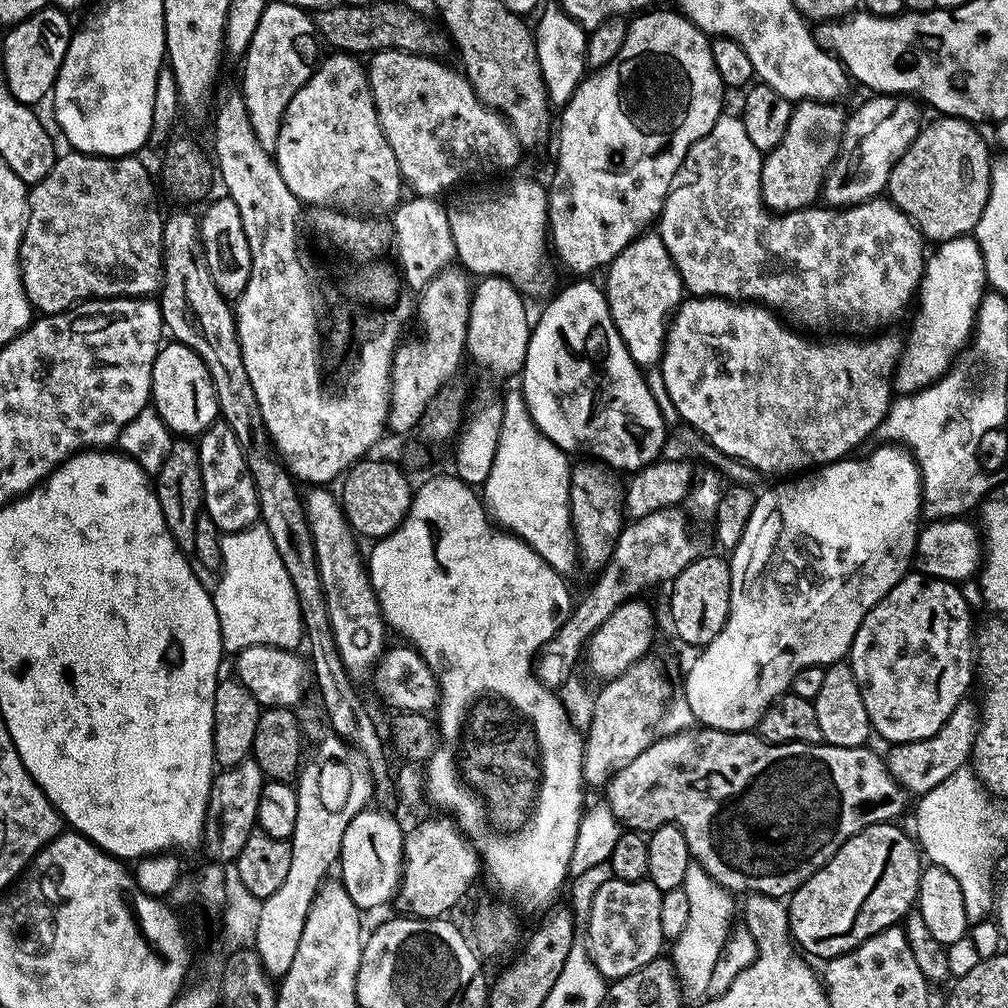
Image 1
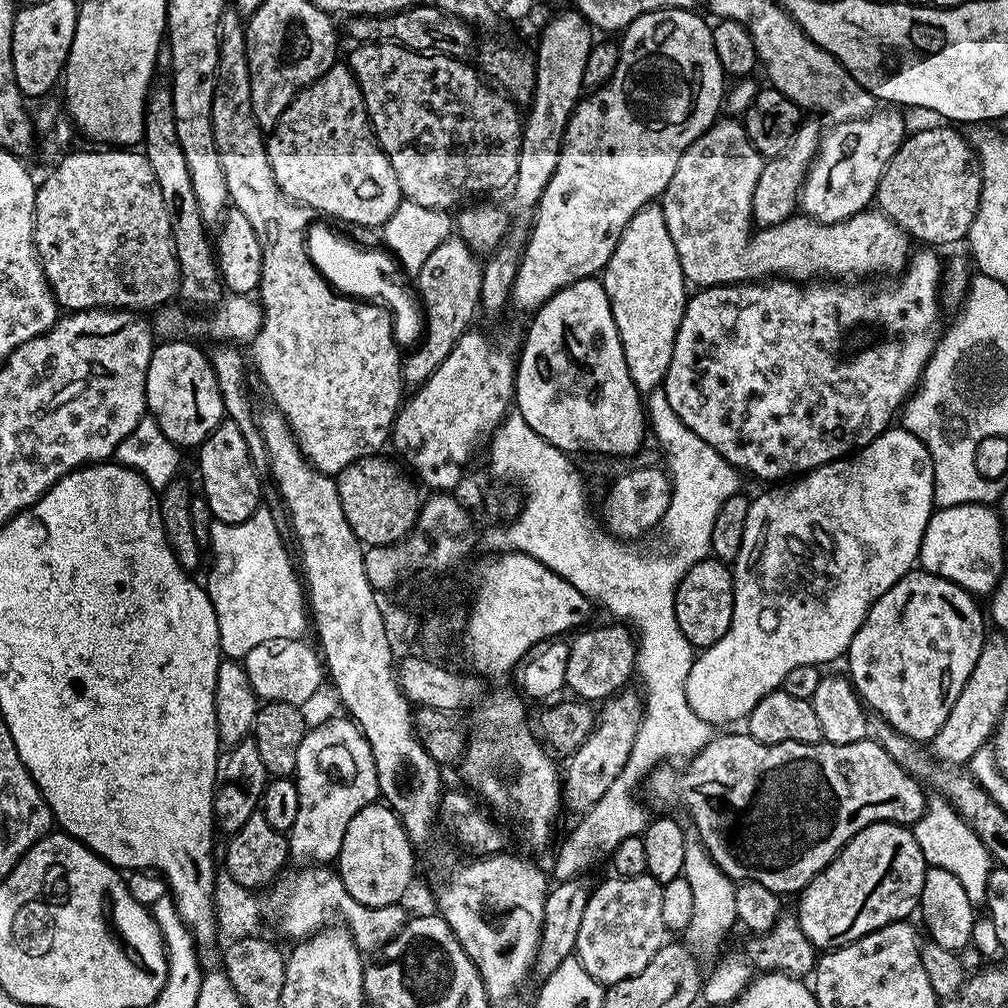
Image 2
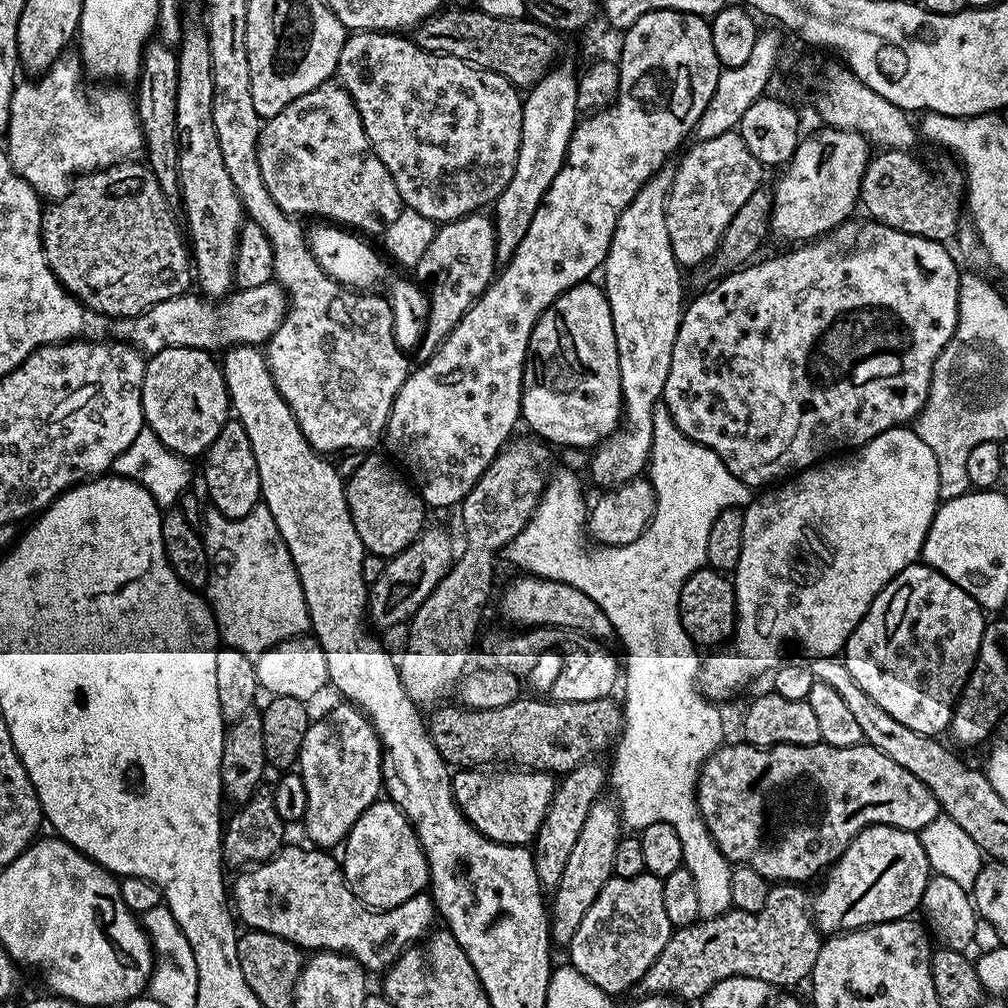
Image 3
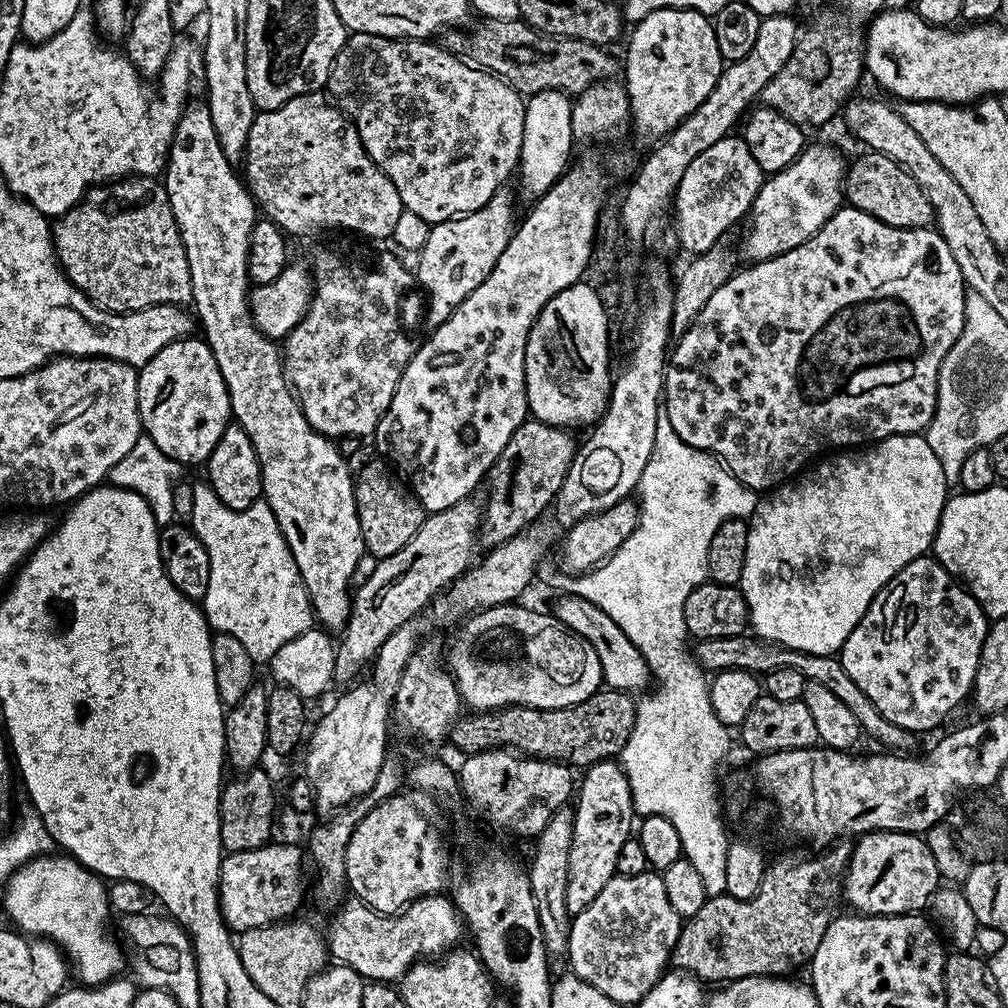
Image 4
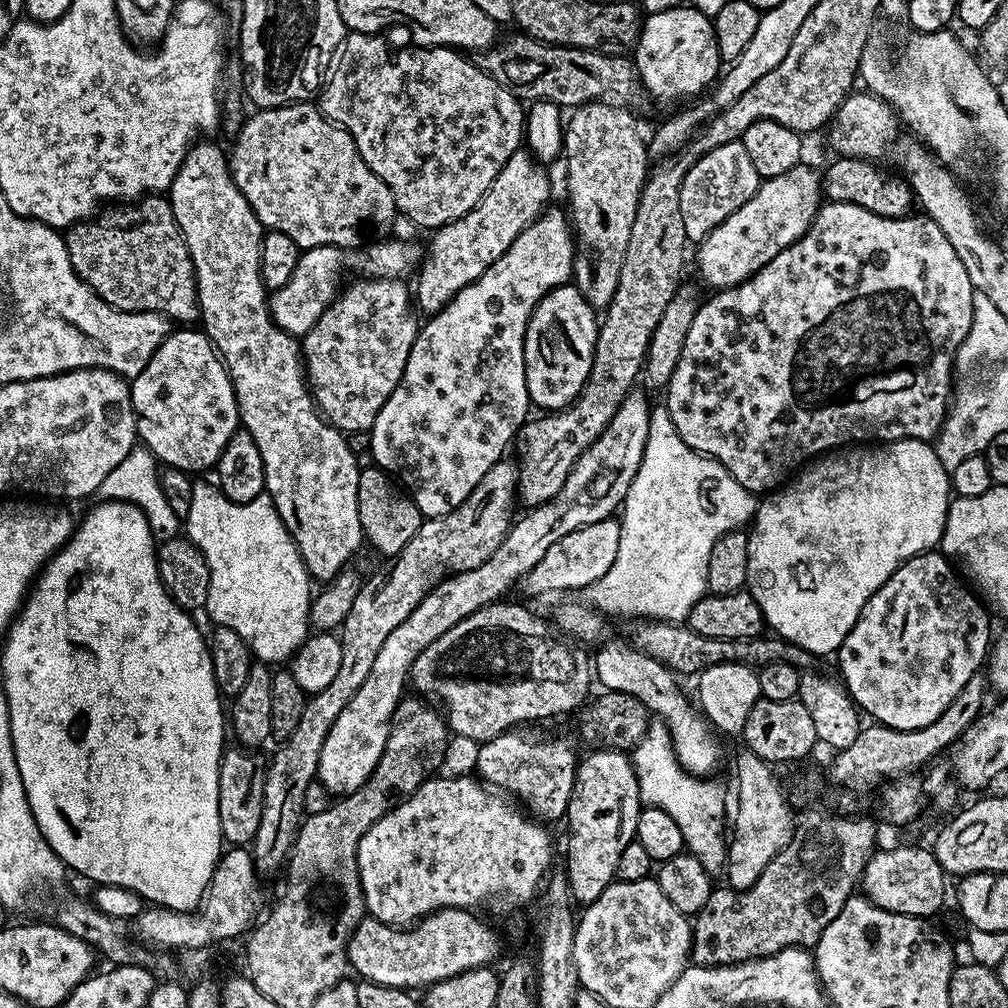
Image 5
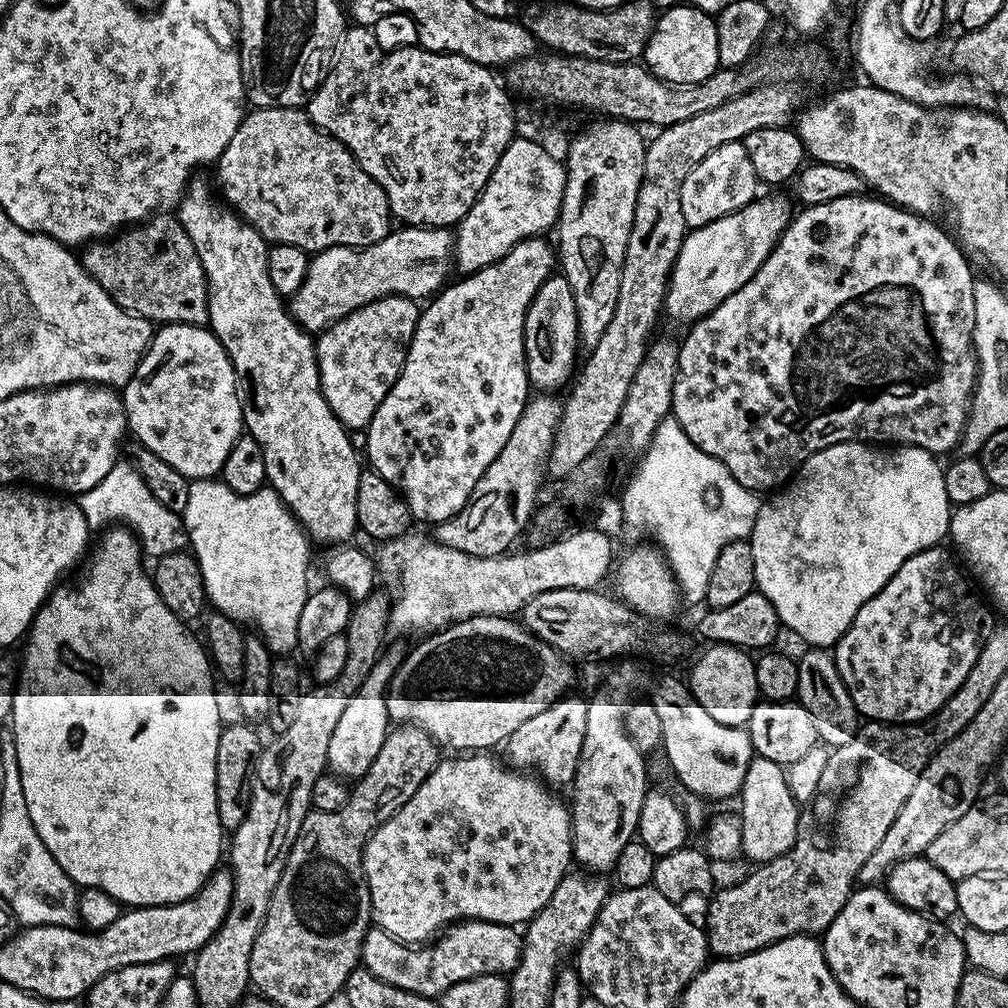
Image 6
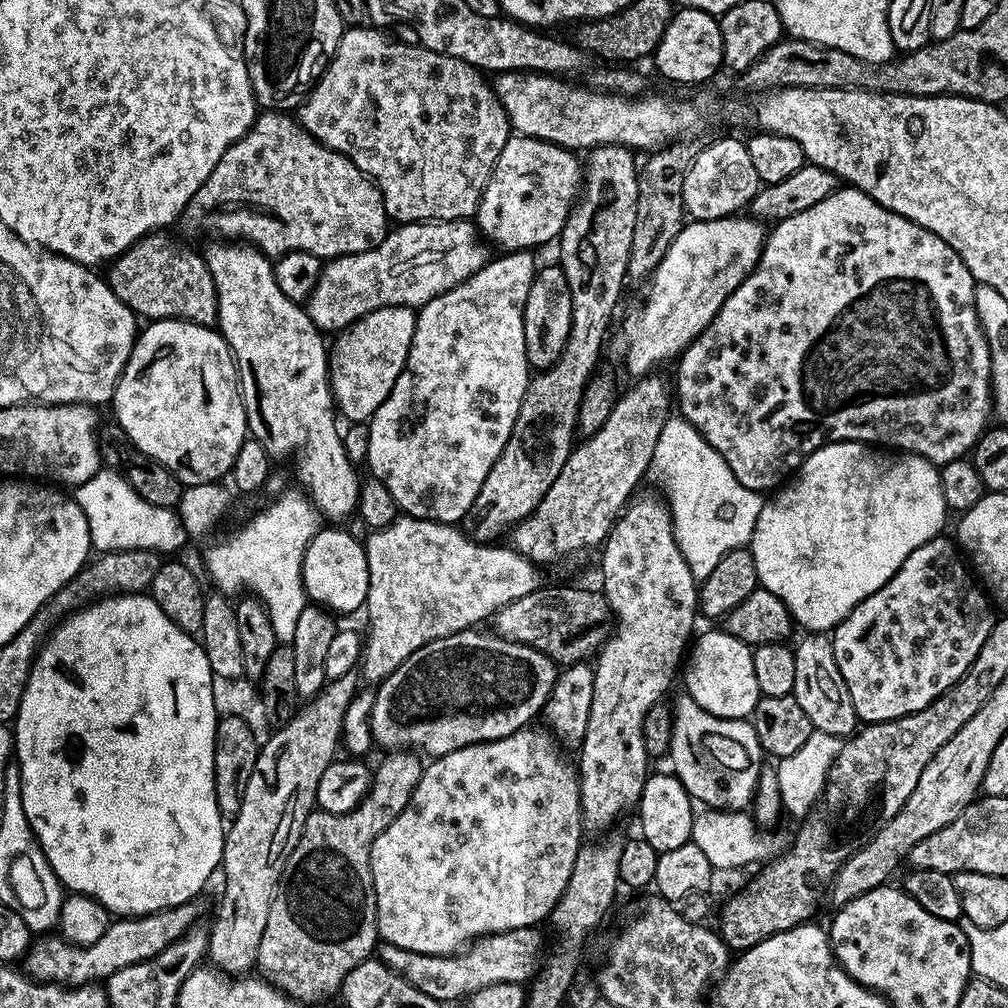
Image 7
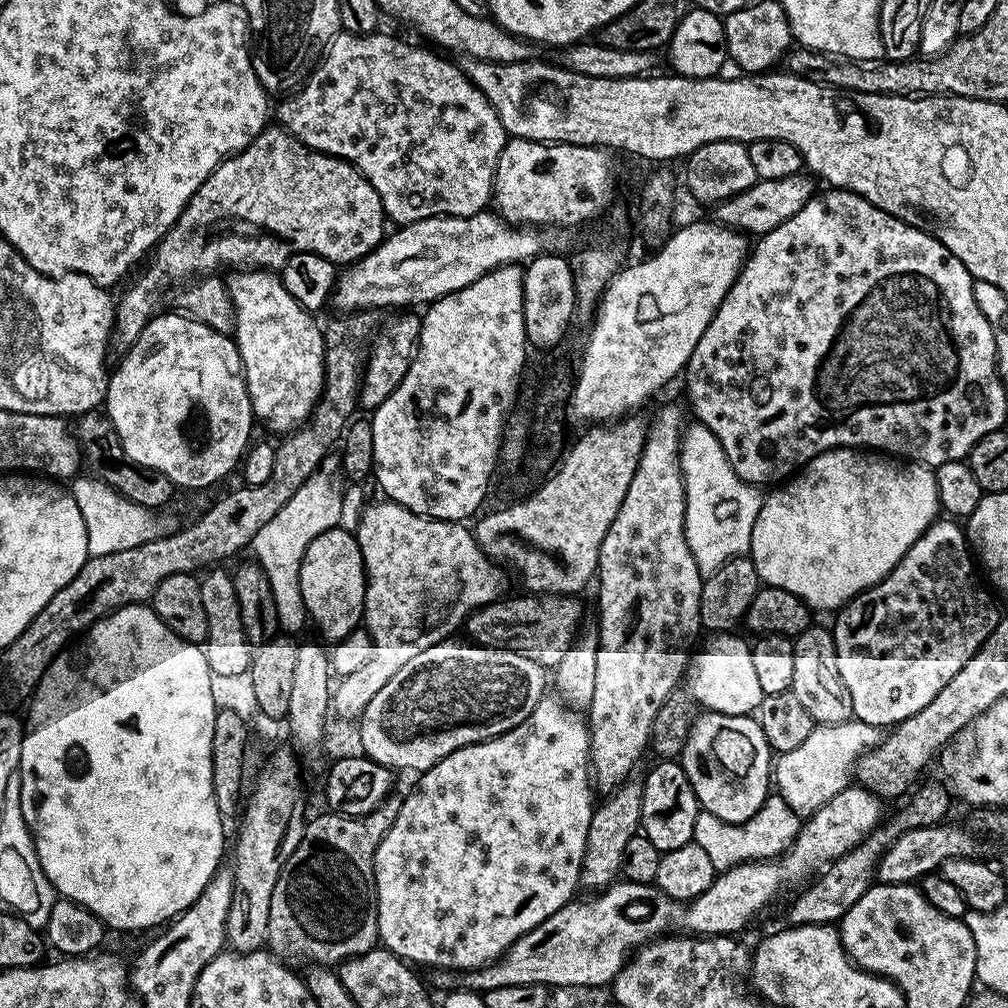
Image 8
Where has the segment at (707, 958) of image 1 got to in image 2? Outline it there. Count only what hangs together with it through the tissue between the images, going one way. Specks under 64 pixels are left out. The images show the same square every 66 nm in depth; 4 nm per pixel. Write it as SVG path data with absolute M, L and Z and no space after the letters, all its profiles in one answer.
M689 838L686 842L683 876L686 878L686 882L690 882L694 893L694 915L690 917L686 944L693 953L699 954L701 957L703 957L702 955L708 956L711 952L718 951L720 943L727 938L728 931L734 926L737 927L738 921L734 906L736 884L714 863L703 844L696 838Z

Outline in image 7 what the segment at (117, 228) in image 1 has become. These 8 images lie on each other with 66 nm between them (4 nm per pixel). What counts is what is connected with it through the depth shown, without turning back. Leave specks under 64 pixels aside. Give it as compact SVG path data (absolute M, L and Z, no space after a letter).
M160 230L149 232L107 265L110 290L137 317L145 316L145 321L189 320L204 328L216 328L218 294L203 255L192 248L180 249L164 235L168 234Z

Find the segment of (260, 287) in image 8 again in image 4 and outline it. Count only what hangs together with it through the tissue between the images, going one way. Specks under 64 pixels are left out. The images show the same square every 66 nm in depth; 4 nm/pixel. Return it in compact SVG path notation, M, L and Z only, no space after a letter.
M189 103L176 124L162 183L174 210L182 246L186 250L186 262L190 262L191 307L199 327L200 324L204 327L202 336L214 354L214 362L218 362L218 370L222 370L235 423L240 424L242 430L250 434L250 442L254 442L262 470L263 499L267 500L270 510L274 510L274 518L294 554L315 619L325 629L340 630L348 623L352 612L352 575L360 564L360 555L364 556L366 552L355 506L354 472L352 468L348 469L343 454L332 445L335 443L306 422L284 375L282 352L277 341L262 334L252 320L252 311L248 308L248 251L252 228L258 219L258 205L247 183L238 172L236 177L236 172L226 154L222 154L222 142L218 142L218 134L214 134L214 122L210 122L207 103Z

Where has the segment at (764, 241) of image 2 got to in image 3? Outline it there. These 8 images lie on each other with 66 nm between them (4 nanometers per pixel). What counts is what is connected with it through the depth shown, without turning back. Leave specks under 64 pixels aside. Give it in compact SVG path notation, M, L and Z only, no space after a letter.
M739 131L723 132L718 134L718 138L693 145L679 157L680 165L675 165L664 211L674 258L685 269L703 265L716 253L734 214L742 210L742 202L746 202L746 198L750 198L750 194L754 194L762 184L762 166L754 154L746 150L746 142L742 142Z

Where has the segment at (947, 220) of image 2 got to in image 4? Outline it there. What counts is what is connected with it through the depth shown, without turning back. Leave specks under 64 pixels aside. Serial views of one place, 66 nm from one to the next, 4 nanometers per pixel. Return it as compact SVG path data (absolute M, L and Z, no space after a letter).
M871 150L849 163L844 177L844 195L853 208L862 210L886 226L899 228L926 228L933 223L932 207L922 194L918 182L898 162L886 154Z

